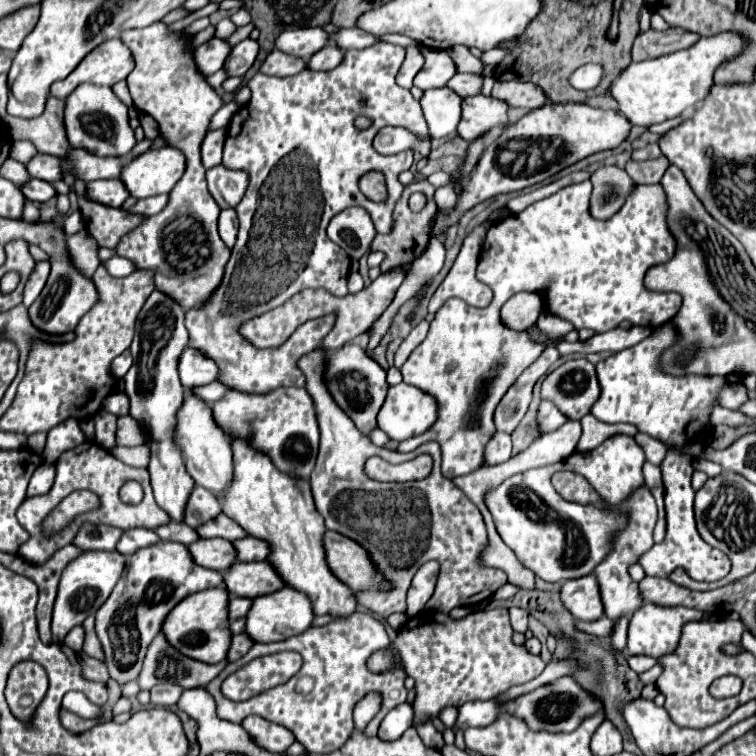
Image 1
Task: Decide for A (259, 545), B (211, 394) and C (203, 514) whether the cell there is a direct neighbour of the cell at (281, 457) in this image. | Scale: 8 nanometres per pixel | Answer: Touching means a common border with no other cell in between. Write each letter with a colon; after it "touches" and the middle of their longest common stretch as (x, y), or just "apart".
A: apart
B: touches (222, 397)
C: apart

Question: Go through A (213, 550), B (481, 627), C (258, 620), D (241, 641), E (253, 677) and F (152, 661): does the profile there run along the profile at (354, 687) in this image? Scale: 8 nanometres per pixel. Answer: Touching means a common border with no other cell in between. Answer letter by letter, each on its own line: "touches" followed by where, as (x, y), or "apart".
A: apart
B: touches (383, 672)
C: touches (283, 639)
D: touches (242, 655)
E: touches (266, 689)
F: touches (217, 675)

